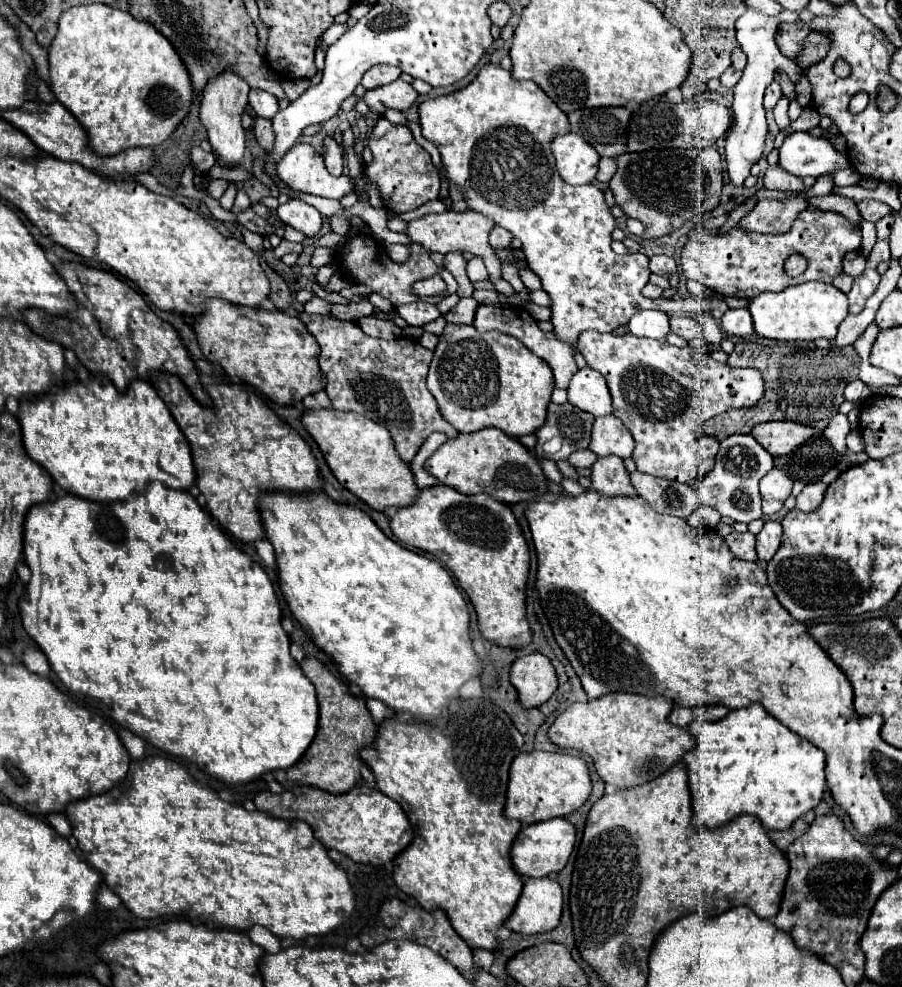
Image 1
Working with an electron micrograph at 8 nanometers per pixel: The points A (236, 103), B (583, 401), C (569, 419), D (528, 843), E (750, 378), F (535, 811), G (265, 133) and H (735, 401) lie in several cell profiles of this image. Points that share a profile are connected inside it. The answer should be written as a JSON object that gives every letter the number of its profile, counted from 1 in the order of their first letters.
{"A":1,"B":2,"C":3,"D":4,"E":5,"F":6,"G":7,"H":5}

